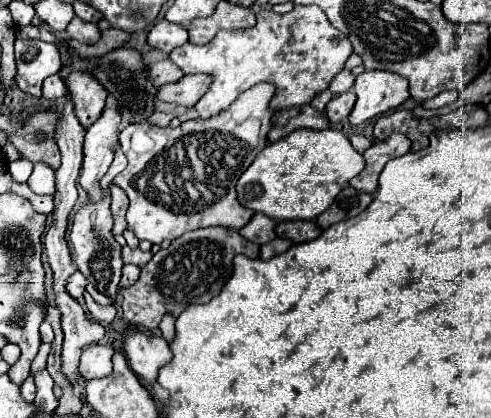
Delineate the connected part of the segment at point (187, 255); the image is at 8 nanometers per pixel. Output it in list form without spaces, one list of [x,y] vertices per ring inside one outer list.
[[[214,226],[186,232],[168,248],[158,250],[154,258],[142,268],[140,278],[132,286],[120,288],[120,294],[124,298],[124,320],[128,324],[144,324],[148,330],[156,330],[164,314],[178,318],[188,306],[210,302],[220,294],[224,284],[232,276],[232,260],[236,254],[258,258],[260,246],[244,240],[234,228]]]

